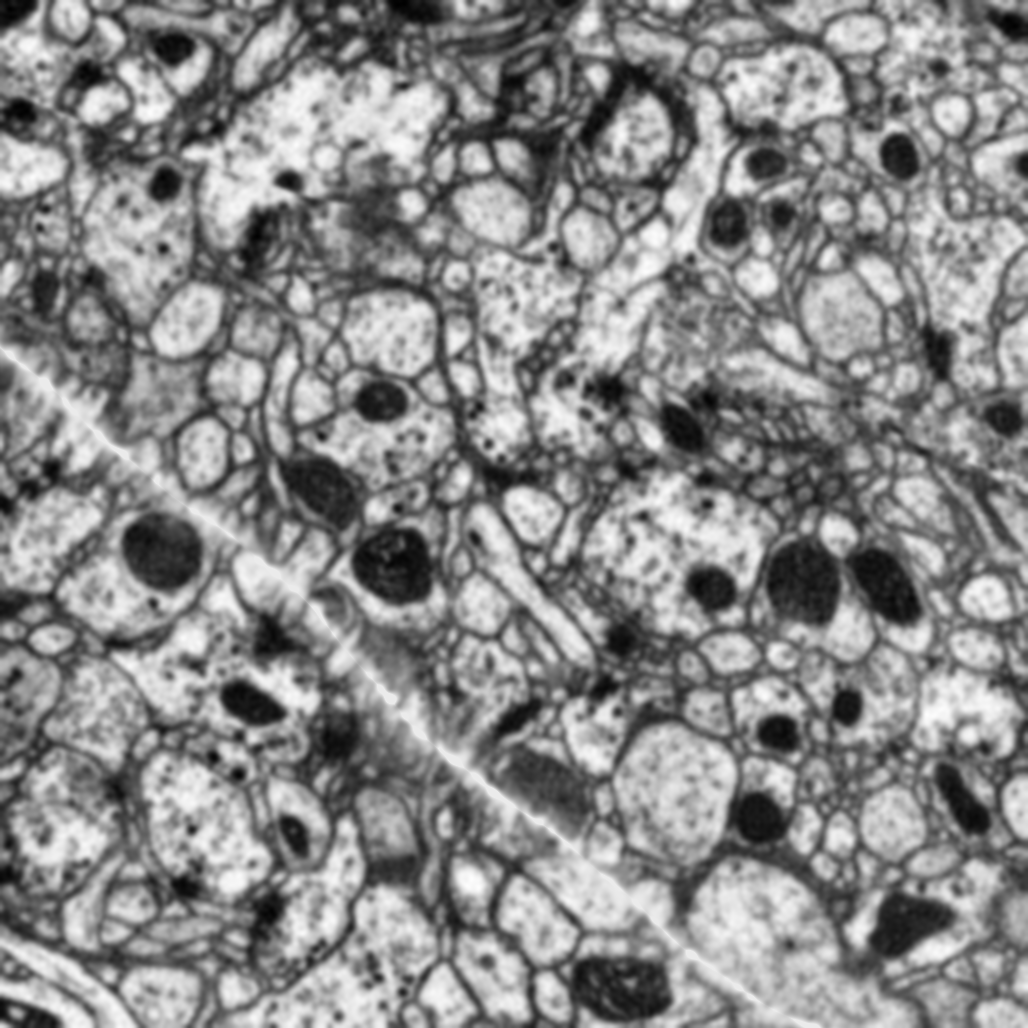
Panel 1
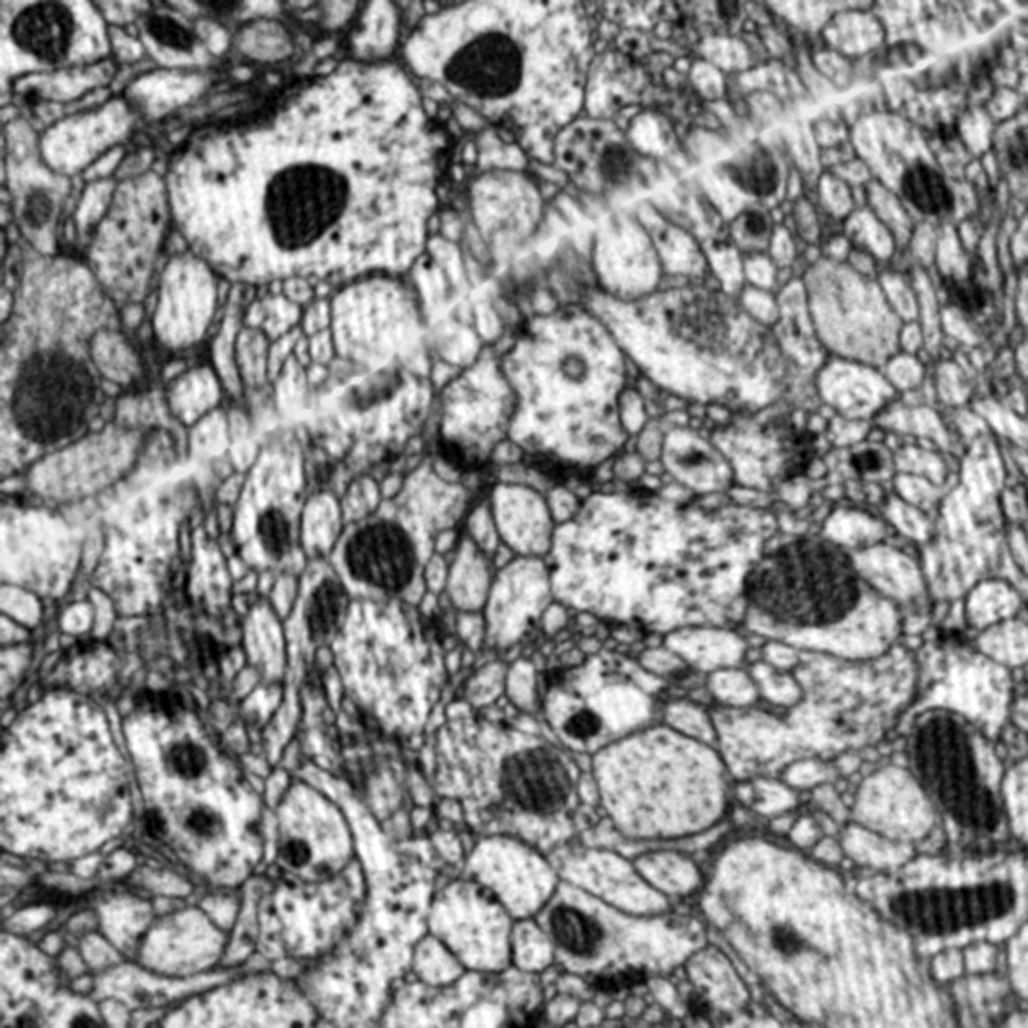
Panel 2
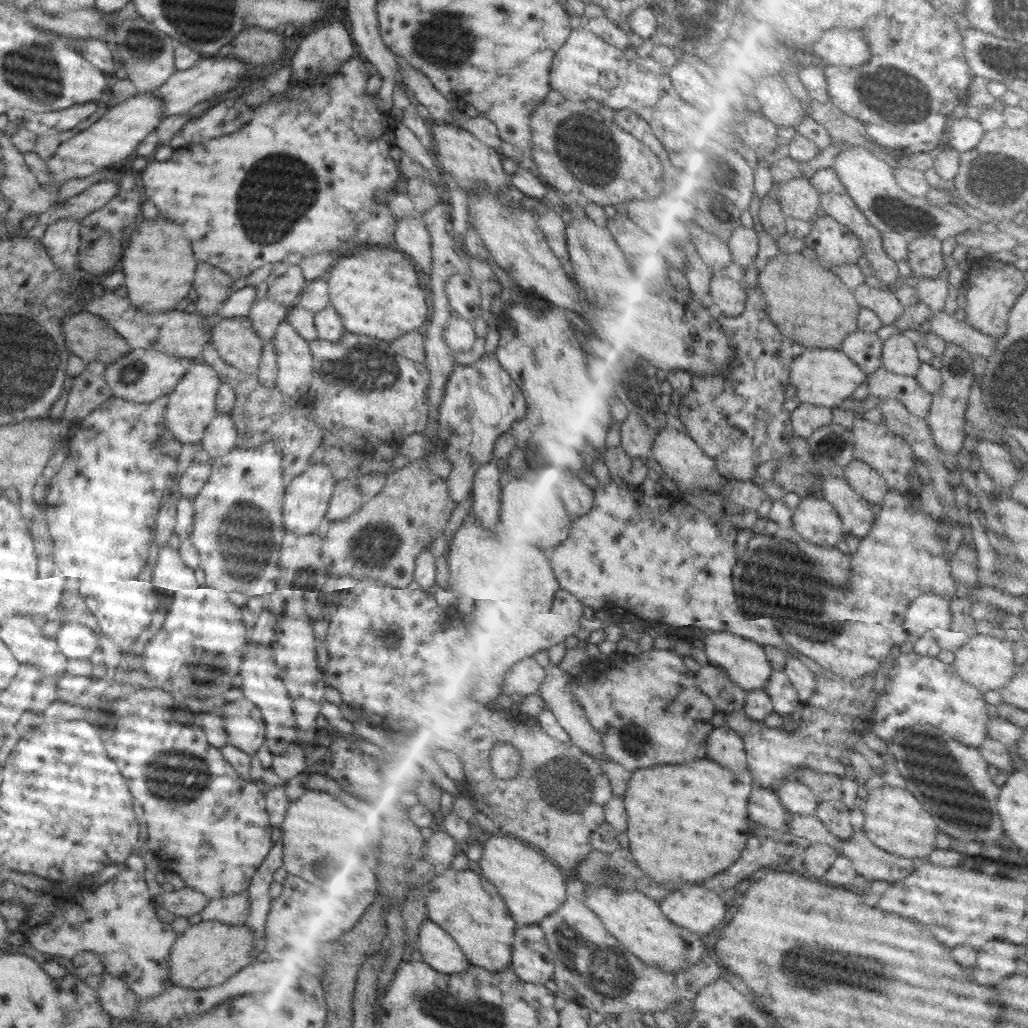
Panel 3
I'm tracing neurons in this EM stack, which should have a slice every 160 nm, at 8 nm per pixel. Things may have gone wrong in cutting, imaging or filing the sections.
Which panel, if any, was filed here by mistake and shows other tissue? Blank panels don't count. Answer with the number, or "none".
none

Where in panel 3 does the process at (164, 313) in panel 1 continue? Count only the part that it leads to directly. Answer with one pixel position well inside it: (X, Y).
(159, 266)

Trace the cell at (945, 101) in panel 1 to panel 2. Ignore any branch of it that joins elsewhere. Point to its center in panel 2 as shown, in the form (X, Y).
(976, 128)

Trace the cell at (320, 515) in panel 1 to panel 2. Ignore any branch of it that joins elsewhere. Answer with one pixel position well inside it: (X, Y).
(322, 472)

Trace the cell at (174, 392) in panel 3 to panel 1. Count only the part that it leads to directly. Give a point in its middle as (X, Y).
(203, 453)

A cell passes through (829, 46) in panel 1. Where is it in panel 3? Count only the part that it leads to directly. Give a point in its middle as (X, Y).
(843, 47)

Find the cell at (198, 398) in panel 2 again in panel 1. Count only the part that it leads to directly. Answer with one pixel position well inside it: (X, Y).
(231, 379)

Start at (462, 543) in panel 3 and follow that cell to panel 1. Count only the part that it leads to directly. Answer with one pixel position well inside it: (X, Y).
(481, 607)

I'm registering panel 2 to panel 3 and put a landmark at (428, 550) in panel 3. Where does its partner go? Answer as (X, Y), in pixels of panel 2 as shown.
(434, 556)

